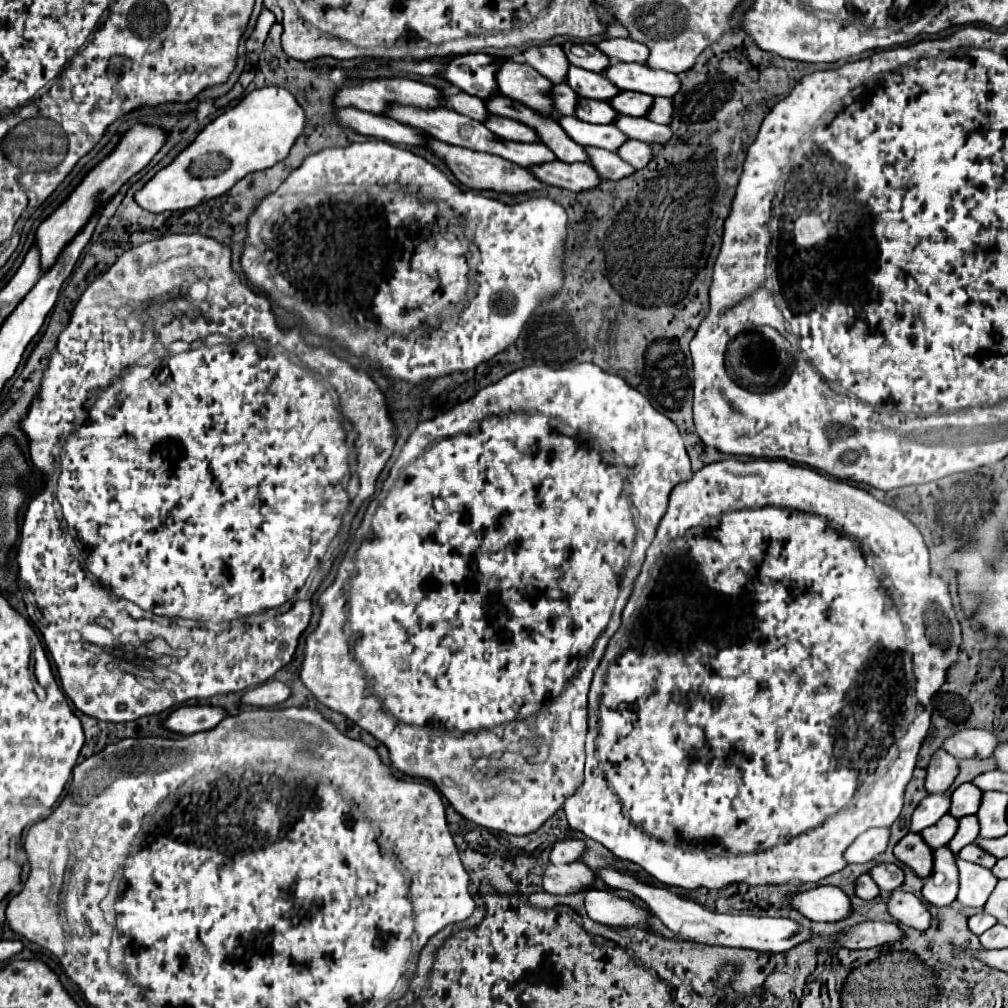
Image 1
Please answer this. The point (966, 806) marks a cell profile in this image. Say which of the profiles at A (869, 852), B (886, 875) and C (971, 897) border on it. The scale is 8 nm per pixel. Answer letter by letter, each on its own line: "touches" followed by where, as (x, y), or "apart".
A: apart
B: apart
C: apart

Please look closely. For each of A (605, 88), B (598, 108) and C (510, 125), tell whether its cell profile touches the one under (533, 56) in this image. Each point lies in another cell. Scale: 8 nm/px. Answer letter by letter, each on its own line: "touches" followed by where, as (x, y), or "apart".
A: touches (565, 73)
B: apart
C: apart

